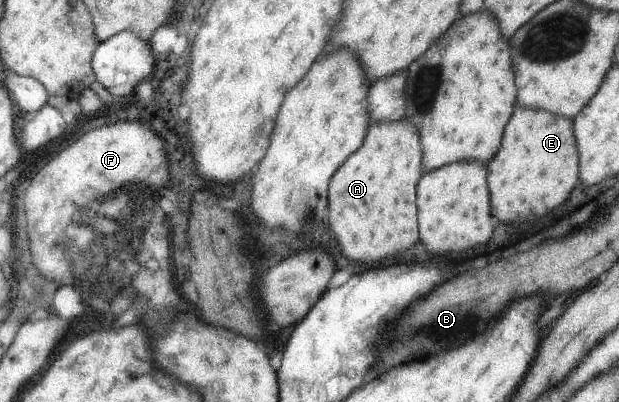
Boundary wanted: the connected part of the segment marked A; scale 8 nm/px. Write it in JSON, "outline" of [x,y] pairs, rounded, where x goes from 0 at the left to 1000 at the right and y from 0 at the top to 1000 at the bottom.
{"outline":[[[659,296],[599,306],[585,366],[533,455],[533,565],[569,649],[607,654],[675,602],[672,460],[685,435],[675,321]]]}

